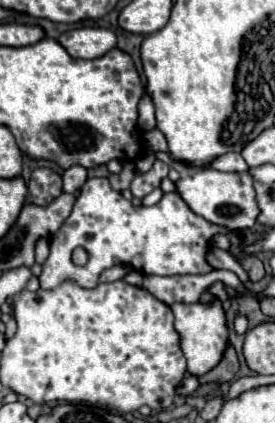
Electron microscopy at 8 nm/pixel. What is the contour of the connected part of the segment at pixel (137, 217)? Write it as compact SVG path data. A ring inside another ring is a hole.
M95 177L89 179L79 195L77 201L73 205L71 215L65 219L65 223L59 227L57 233L51 235L51 255L47 257L47 261L43 263L43 271L41 271L41 289L55 289L57 285L61 285L63 281L73 281L81 287L95 287L99 273L103 269L109 269L117 263L127 265L143 275L183 275L183 273L207 273L211 271L211 267L205 261L205 253L209 251L209 241L215 233L235 233L227 227L203 221L201 217L197 217L193 211L189 211L189 207L183 203L183 199L177 193L165 193L163 199L153 205L153 207L133 207L131 201L127 201L121 193L113 191L111 185L107 183L107 179ZM75 247L83 247L89 253L89 261L83 267L73 265L71 261L71 251Z

